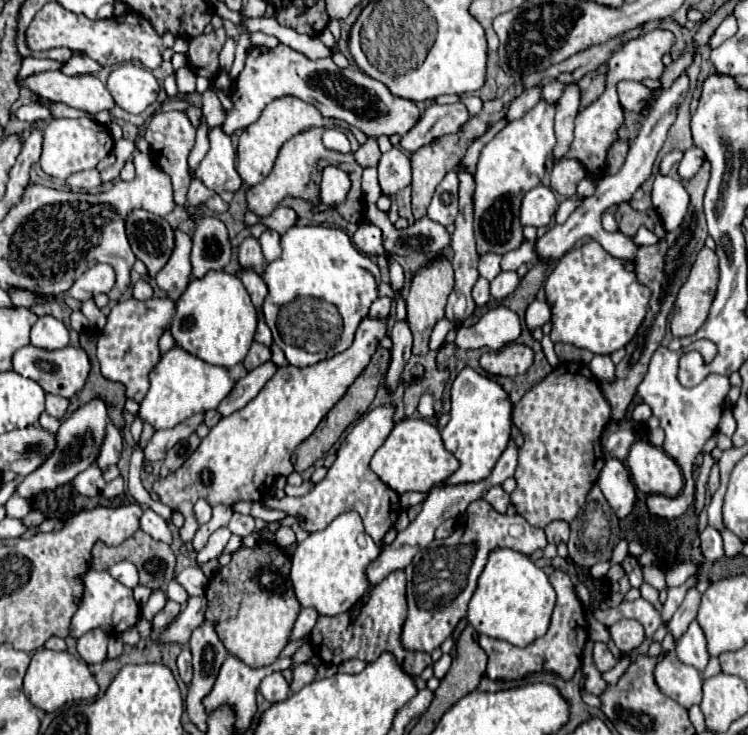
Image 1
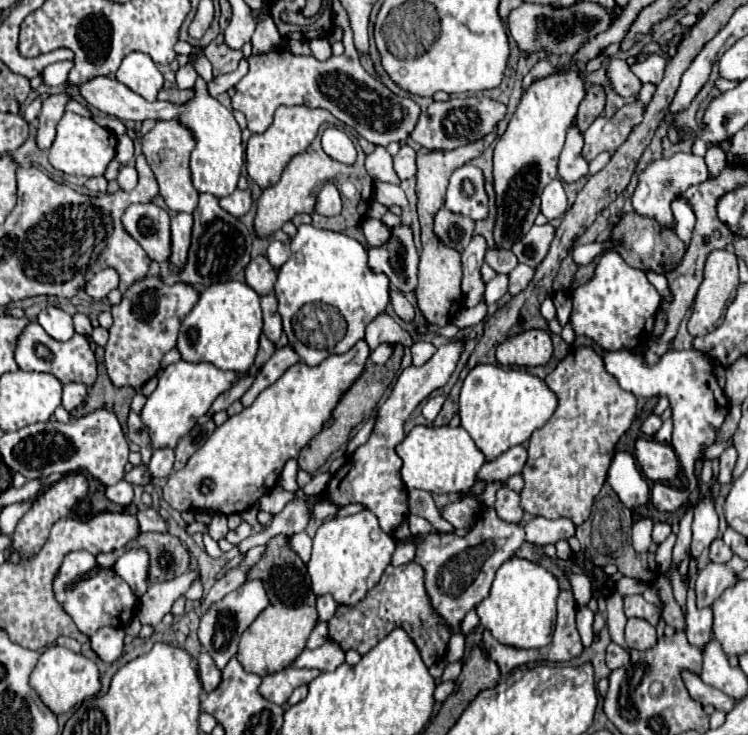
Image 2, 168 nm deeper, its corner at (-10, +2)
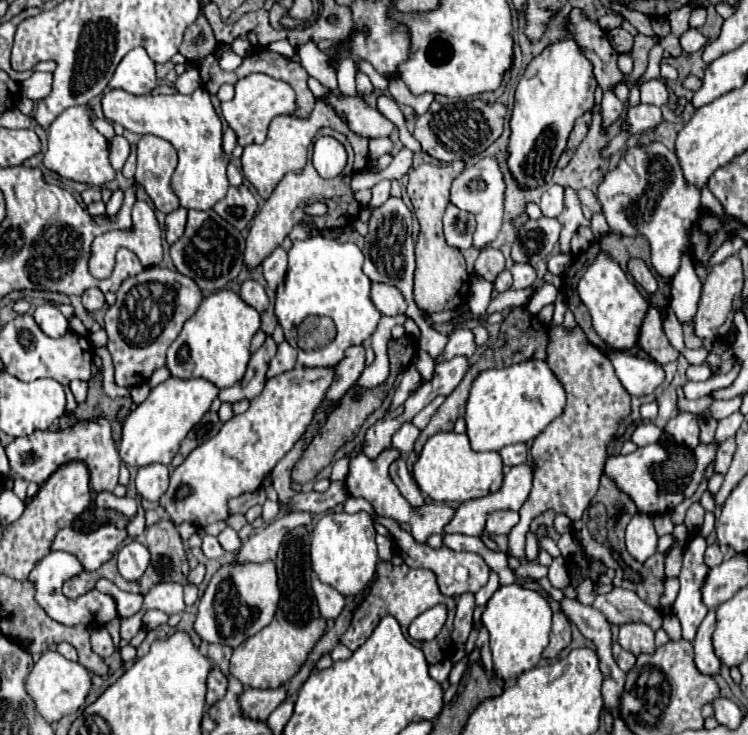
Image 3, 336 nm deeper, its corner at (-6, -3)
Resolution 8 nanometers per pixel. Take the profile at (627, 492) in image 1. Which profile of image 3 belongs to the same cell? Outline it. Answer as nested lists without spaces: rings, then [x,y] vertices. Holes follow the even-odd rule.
[[[650,444],[650,446],[642,446],[632,454],[618,454],[618,456],[610,456],[604,464],[604,474],[616,484],[616,488],[620,492],[624,492],[626,496],[632,498],[632,502],[636,504],[638,512],[644,514],[660,514],[666,510],[672,510],[674,506],[678,506],[684,498],[682,498],[682,490],[684,486],[690,482],[690,478],[684,480],[674,480],[674,482],[660,482],[654,478],[652,468],[664,464],[668,458],[666,450],[660,444]]]

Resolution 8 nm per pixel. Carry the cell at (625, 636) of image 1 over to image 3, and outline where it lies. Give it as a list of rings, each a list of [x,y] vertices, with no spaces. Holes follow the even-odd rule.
[[[622,624],[618,642],[624,650],[632,654],[652,654],[656,650],[654,646],[654,630],[646,624]]]

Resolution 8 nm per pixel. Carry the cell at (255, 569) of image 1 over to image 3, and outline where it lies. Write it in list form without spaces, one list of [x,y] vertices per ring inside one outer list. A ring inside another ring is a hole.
[[[306,528],[292,530],[280,546],[276,558],[276,570],[282,598],[276,616],[258,634],[242,642],[242,646],[234,650],[230,660],[230,674],[238,678],[244,686],[278,688],[286,684],[300,670],[308,652],[326,630],[326,620],[320,616],[314,594],[310,590],[310,574],[308,574],[310,570],[306,566],[310,564],[308,546],[310,546],[310,534],[306,532]]]

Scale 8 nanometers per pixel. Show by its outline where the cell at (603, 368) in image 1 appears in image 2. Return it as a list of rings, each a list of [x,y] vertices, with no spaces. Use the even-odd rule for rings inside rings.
[[[608,351],[604,357],[608,373],[612,373],[624,391],[636,397],[646,395],[668,395],[670,407],[674,411],[674,433],[672,447],[680,459],[680,475],[686,483],[684,489],[652,489],[652,503],[658,511],[676,511],[688,503],[688,495],[698,487],[694,475],[696,459],[704,457],[704,451],[714,443],[718,427],[728,415],[728,399],[712,375],[712,359],[702,351],[666,351],[654,365],[648,365],[640,353],[634,351]]]

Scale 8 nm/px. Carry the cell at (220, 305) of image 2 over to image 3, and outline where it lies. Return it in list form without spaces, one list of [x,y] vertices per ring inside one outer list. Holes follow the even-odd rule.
[[[232,290],[206,296],[192,318],[186,320],[178,338],[170,344],[166,368],[176,378],[206,378],[218,388],[242,380],[250,360],[250,340],[260,328],[260,314]]]

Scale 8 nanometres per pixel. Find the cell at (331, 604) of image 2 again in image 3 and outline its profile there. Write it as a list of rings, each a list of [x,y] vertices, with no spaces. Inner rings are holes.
[[[312,576],[312,590],[314,590],[318,608],[320,608],[320,614],[324,620],[336,618],[344,610],[346,598],[340,592],[336,592],[334,588],[330,588],[328,584],[322,584],[316,576]]]

